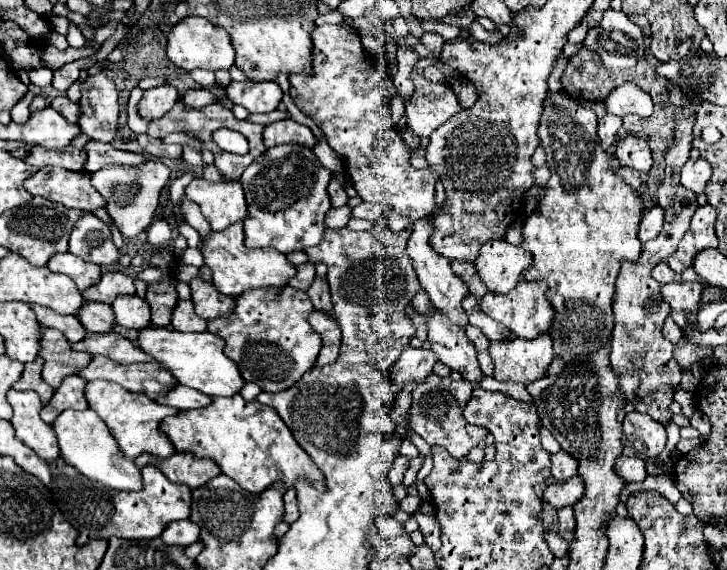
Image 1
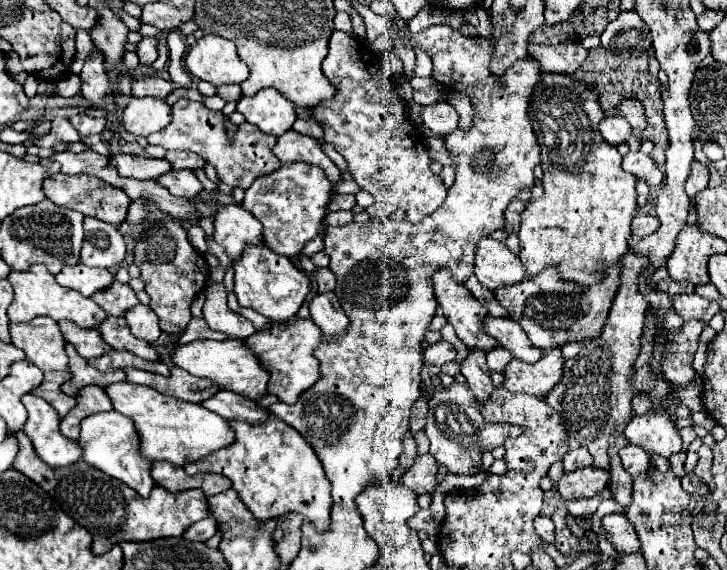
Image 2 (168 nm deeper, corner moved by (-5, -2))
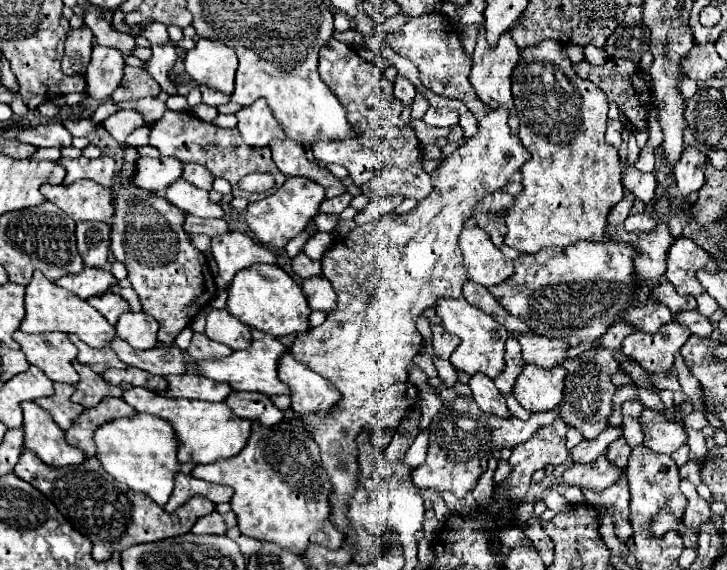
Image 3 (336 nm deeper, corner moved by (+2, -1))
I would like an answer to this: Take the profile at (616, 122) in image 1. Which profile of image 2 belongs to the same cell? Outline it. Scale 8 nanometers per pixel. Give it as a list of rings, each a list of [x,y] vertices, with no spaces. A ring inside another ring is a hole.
[[[617,115],[617,117],[605,117],[599,123],[599,131],[603,135],[603,139],[609,145],[619,145],[619,143],[627,143],[629,135],[631,135],[631,125],[625,117]]]

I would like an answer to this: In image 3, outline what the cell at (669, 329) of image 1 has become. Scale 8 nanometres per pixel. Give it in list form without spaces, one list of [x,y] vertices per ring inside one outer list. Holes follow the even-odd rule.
[[[580,240],[566,248],[542,248],[532,256],[520,254],[514,266],[516,272],[508,280],[488,290],[512,316],[528,324],[534,334],[552,338],[564,336],[570,346],[594,342],[606,332],[618,312],[626,308],[628,322],[642,326],[642,332],[658,332],[664,324],[672,322],[670,310],[650,300],[646,306],[630,308],[632,248],[628,248],[628,244]]]

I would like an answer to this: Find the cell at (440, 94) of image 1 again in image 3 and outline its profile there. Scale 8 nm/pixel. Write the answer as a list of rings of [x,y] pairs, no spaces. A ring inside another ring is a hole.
[[[428,108],[428,112],[422,118],[428,126],[438,126],[438,128],[450,128],[458,124],[458,112],[450,108]]]

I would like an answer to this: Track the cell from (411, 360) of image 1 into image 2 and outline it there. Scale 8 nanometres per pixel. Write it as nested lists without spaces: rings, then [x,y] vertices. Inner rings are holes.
[[[437,341],[433,343],[429,349],[425,349],[423,353],[423,363],[431,363],[431,365],[437,365],[441,367],[443,363],[449,363],[449,361],[455,361],[455,347],[449,345],[447,341]]]

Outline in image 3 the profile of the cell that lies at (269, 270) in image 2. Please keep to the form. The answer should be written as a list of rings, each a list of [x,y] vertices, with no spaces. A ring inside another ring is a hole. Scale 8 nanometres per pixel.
[[[252,264],[240,270],[228,286],[226,304],[226,310],[234,314],[240,322],[252,328],[260,328],[262,332],[272,332],[272,336],[276,338],[308,330],[308,302],[298,282],[290,274],[286,274],[278,264]]]

